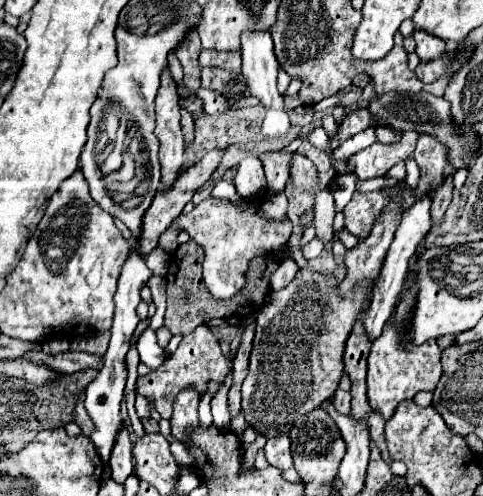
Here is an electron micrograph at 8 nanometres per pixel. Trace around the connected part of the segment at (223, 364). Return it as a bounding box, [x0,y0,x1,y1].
[137,325,229,419]

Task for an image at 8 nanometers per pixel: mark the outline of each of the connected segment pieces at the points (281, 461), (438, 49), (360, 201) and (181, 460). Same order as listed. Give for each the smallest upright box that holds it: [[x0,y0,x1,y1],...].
[[263,435,293,471],[413,31,447,61],[345,190,385,239],[169,441,193,467]]

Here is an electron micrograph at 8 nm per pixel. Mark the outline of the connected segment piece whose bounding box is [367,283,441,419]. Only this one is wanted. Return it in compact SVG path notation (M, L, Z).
M417 283L409 285L389 321L383 327L383 333L371 343L371 353L367 359L367 395L373 409L381 411L385 419L393 415L397 405L405 399L413 399L417 391L433 391L441 379L441 349L435 341L425 341L425 345L405 343L411 341L411 319L417 305Z

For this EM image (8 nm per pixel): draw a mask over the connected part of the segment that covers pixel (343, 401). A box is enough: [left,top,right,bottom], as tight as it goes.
[333,389,351,413]

